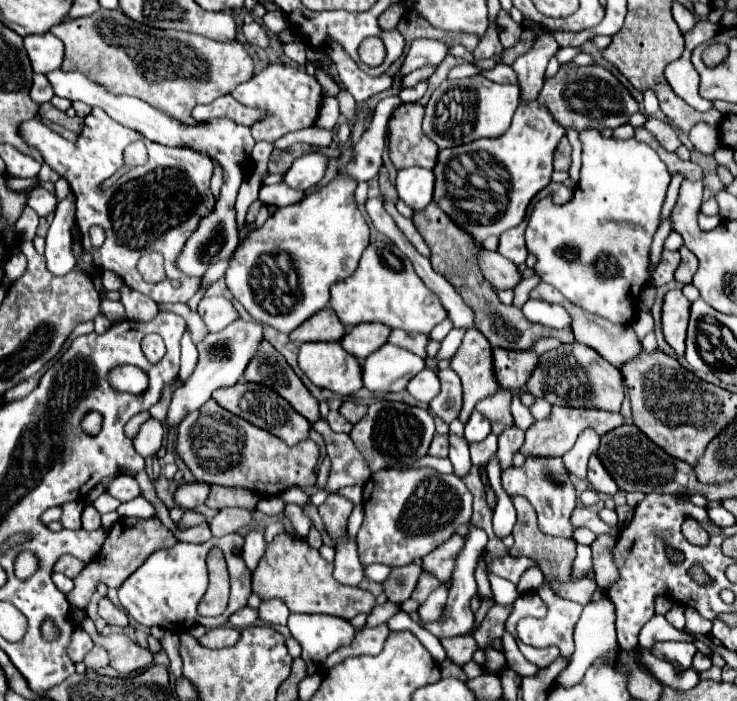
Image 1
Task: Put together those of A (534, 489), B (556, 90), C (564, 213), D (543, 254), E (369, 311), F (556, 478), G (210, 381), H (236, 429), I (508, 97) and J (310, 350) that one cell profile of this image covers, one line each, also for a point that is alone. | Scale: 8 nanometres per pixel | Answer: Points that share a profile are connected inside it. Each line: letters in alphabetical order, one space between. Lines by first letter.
A F
B
C D
E
G
H
I
J

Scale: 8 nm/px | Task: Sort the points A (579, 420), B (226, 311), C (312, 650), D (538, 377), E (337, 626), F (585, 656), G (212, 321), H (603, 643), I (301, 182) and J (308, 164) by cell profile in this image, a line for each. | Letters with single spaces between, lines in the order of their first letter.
A
B G
C E
D
F H
I J

